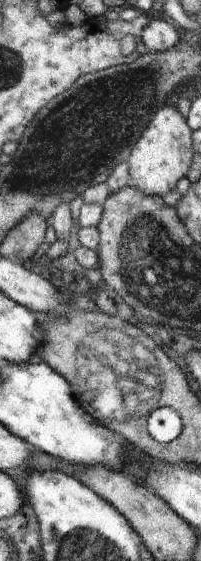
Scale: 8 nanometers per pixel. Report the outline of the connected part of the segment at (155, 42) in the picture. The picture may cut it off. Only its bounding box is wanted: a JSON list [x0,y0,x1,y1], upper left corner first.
[141,19,181,52]

